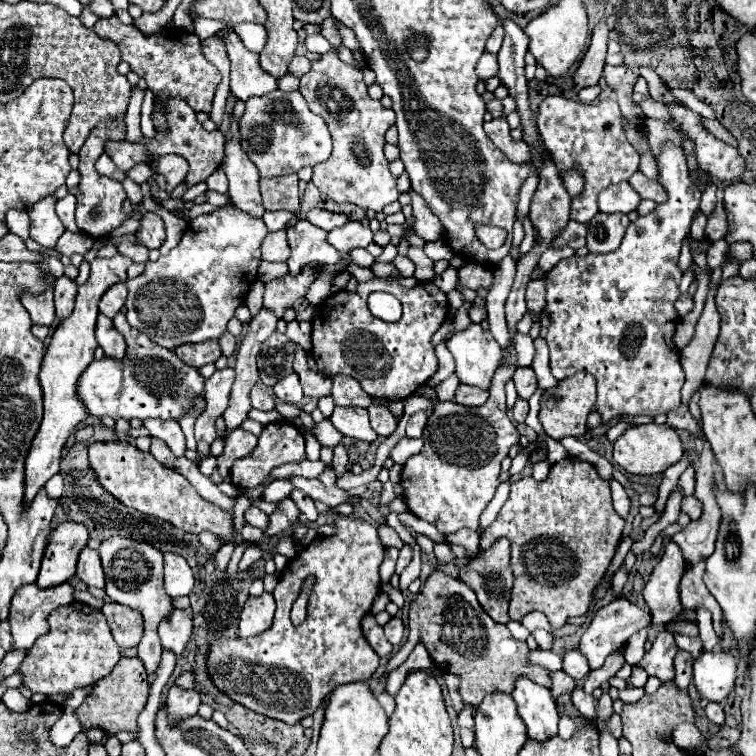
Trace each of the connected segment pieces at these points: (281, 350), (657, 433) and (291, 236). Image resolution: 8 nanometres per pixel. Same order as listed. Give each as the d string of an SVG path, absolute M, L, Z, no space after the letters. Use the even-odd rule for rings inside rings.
M273 333L261 347L257 363L259 363L259 377L265 385L275 385L279 381L279 377L285 377L289 373L293 373L293 367L285 367L285 365L293 365L295 361L295 349L297 345L291 343L287 339L287 335L283 333Z
M633 425L629 427L617 441L615 441L615 449L613 449L613 459L615 463L625 469L627 473L633 475L657 475L663 473L667 467L671 467L673 463L677 463L683 455L683 447L681 447L681 439L675 433L673 427L669 425Z
M301 219L295 227L287 229L287 239L291 247L291 257L287 259L291 275L297 275L303 265L311 262L334 265L339 262L338 251L325 241L325 231Z

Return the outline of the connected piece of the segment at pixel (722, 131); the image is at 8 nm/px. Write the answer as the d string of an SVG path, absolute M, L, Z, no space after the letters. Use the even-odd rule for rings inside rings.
M705 119L703 121L705 123L705 129L707 131L711 131L717 139L721 139L721 141L725 141L727 145L733 145L733 135L719 123L719 121L711 121L711 119Z

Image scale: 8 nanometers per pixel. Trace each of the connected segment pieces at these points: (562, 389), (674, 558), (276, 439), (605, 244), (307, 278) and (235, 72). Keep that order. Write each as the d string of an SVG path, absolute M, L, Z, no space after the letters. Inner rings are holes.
M577 373L571 379L563 379L557 387L547 389L541 395L541 411L539 411L539 421L545 429L545 433L553 439L561 437L583 437L587 431L587 415L595 405L595 379L589 373Z
M667 541L661 561L643 589L643 597L651 607L655 625L667 625L683 611L679 603L679 579L685 569L687 563L681 555L681 549L675 541Z
M285 421L283 423L271 423L271 425L263 427L263 433L259 435L259 443L257 443L255 451L233 463L231 481L239 489L251 489L251 487L261 485L265 475L271 473L271 469L275 469L279 465L285 465L285 463L299 463L303 459L307 459L303 435L291 423L285 423Z
M597 213L589 221L587 249L589 253L611 253L621 245L625 229L629 227L627 215Z
M317 263L313 267L305 267L305 271L301 271L297 277L287 275L283 279L269 281L265 285L265 301L263 301L263 305L269 307L271 311L275 311L275 315L281 319L283 311L287 307L291 307L299 299L305 299L309 287L319 277L319 273L321 273L321 265Z
M234 31L227 34L225 45L231 59L231 93L235 97L245 101L277 89L277 79L261 69L259 55L247 51Z

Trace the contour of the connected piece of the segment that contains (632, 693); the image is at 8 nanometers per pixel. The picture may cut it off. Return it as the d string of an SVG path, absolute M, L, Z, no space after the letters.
M627 687L625 691L619 691L619 699L623 701L623 703L635 703L635 701L639 701L641 697L645 695L645 689L643 687Z

